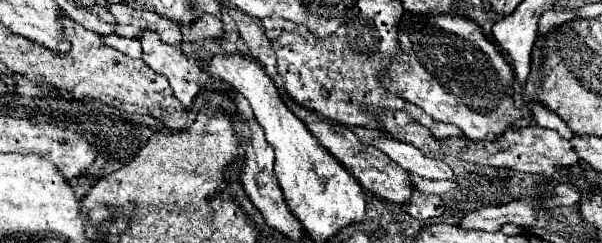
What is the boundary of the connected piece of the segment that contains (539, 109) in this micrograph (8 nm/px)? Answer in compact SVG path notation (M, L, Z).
M534 103L534 105L530 105L530 109L532 109L532 113L534 113L534 121L536 121L540 127L554 129L554 131L558 131L562 137L572 137L572 135L574 135L574 133L570 131L570 127L568 127L556 113L548 111L546 107Z

